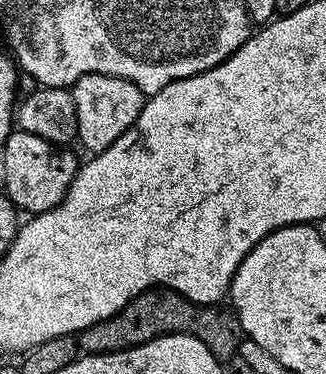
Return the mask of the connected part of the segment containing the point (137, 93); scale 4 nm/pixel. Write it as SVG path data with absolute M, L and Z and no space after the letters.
M103 73L79 77L79 81L73 84L71 90L75 101L77 139L89 153L96 153L115 145L115 141L119 141L119 137L123 137L123 133L127 133L127 129L135 125L147 98L131 81Z

